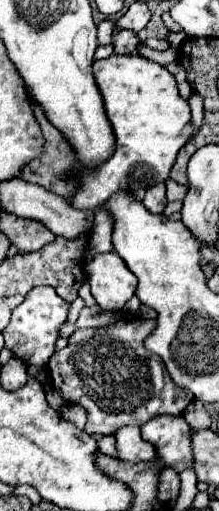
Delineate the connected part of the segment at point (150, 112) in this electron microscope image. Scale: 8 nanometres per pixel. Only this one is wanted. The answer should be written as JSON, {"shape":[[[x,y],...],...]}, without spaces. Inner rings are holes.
{"shape":[[[113,54],[93,62],[93,76],[115,134],[115,152],[95,170],[77,162],[79,174],[69,178],[75,184],[75,194],[69,198],[69,204],[77,210],[91,212],[119,190],[133,190],[141,196],[149,186],[165,182],[179,148],[193,134],[189,104],[179,96],[173,74],[157,62],[133,54]]]}

